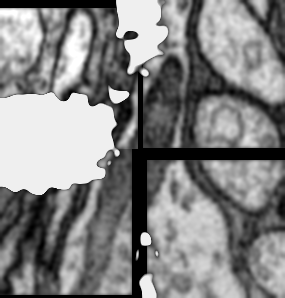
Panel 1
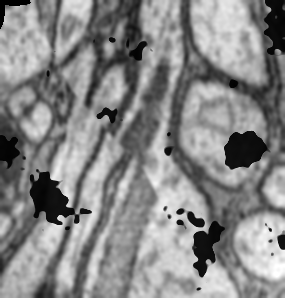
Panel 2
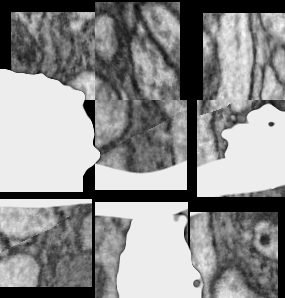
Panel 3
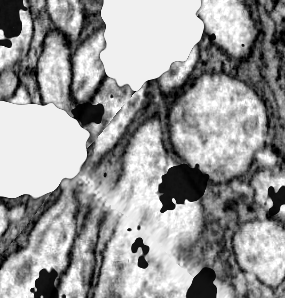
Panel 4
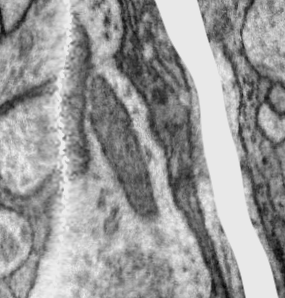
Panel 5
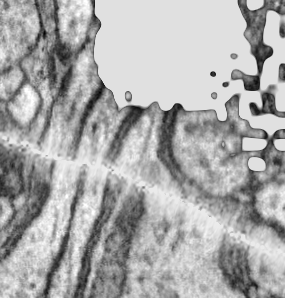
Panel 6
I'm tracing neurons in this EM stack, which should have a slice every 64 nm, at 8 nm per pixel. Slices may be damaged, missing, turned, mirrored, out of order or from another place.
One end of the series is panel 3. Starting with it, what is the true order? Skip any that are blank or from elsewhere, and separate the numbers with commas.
3, 4, 6, 2, 1, 5

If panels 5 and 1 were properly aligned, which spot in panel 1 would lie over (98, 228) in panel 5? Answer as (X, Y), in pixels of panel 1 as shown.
(181, 226)

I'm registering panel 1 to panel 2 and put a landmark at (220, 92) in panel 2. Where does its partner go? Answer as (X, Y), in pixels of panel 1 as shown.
(228, 102)

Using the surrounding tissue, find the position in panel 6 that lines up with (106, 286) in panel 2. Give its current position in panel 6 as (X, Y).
(105, 277)

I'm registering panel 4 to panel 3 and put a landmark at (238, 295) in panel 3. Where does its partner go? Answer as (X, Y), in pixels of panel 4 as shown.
(43, 255)

